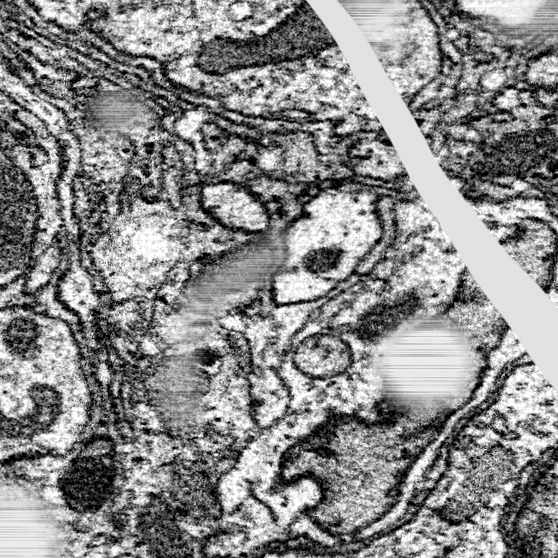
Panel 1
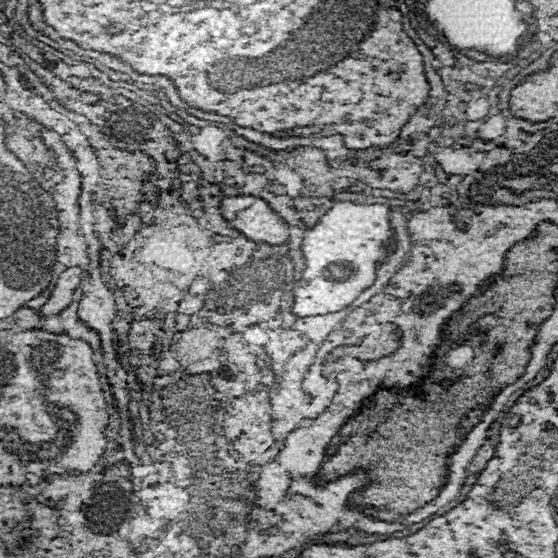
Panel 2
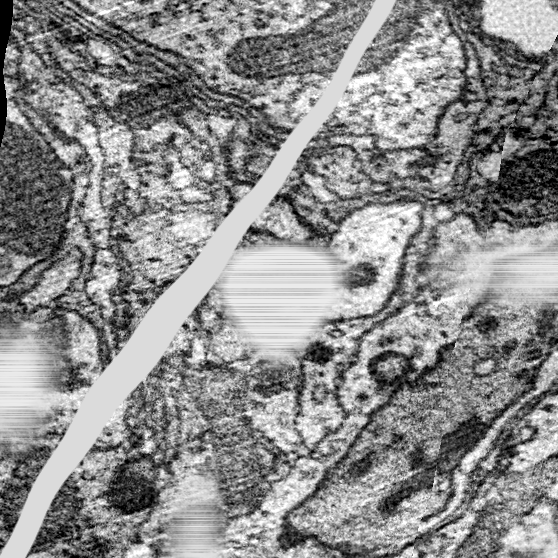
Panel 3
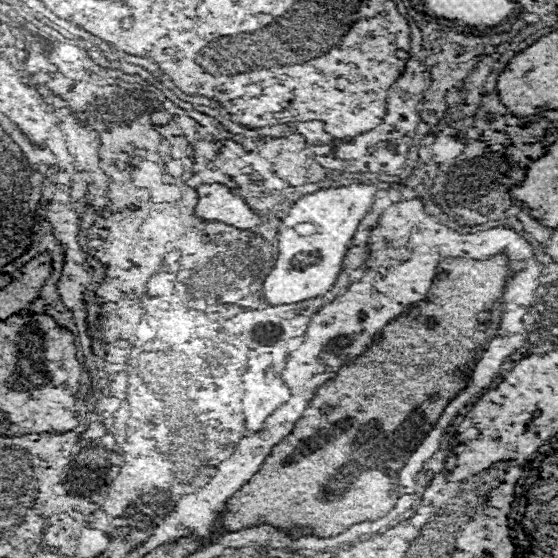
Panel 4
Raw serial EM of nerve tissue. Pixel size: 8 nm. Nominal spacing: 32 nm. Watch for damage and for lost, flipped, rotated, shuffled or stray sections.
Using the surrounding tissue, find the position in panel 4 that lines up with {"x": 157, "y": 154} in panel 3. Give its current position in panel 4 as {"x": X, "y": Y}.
{"x": 129, "y": 153}

